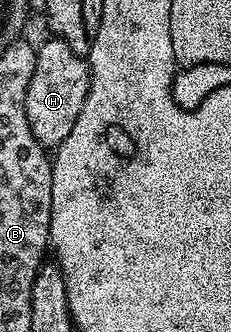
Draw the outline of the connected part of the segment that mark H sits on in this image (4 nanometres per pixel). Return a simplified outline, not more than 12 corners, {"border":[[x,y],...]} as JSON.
{"border":[[48,37],[26,89],[34,137],[70,137],[91,80],[87,58]]}

